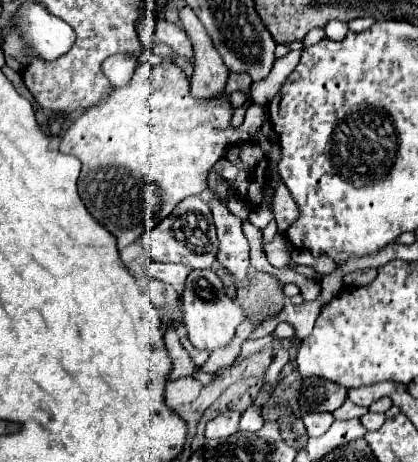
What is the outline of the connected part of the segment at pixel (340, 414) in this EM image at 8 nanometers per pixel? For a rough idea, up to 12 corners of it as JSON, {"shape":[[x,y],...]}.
{"shape":[[346,399],[334,415],[336,421],[362,417],[368,407],[358,407]]}

